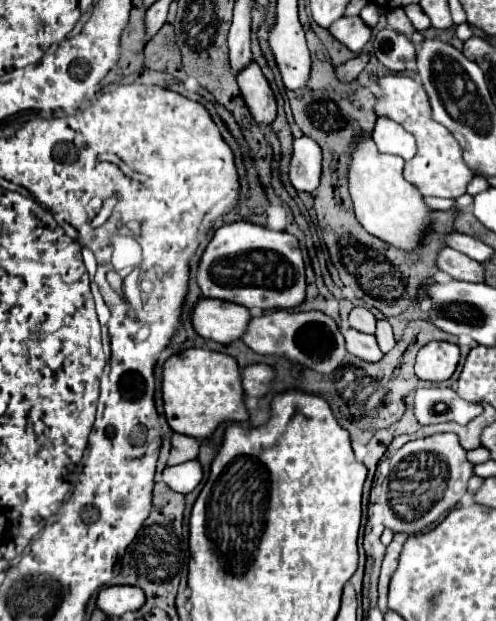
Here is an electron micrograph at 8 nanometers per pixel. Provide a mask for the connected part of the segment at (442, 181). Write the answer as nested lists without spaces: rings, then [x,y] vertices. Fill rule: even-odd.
[[[402,74],[380,76],[376,80],[376,84],[382,90],[382,98],[374,106],[376,116],[398,122],[418,142],[416,156],[410,162],[406,162],[406,166],[404,166],[404,178],[412,186],[416,186],[422,196],[458,198],[458,196],[466,194],[466,186],[472,180],[474,172],[466,166],[466,162],[462,158],[462,148],[458,146],[458,142],[454,142],[452,134],[430,118],[430,102],[428,102],[428,96],[426,96],[422,84],[418,84],[416,80],[402,76]]]

